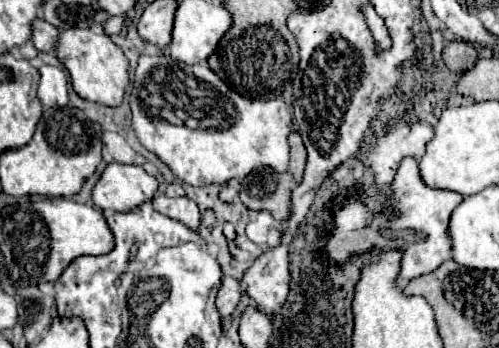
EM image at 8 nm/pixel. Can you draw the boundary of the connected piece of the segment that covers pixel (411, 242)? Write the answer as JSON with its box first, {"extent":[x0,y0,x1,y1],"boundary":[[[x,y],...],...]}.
{"extent":[320,157,462,289],"boundary":[[[412,157],[402,159],[394,181],[382,193],[380,213],[372,213],[358,195],[352,195],[352,189],[350,193],[342,193],[326,203],[326,209],[332,215],[332,235],[320,249],[320,257],[328,265],[344,265],[346,261],[370,251],[398,249],[402,251],[402,261],[397,281],[403,289],[412,279],[432,273],[442,261],[452,257],[448,221],[452,211],[460,205],[462,195],[424,185],[418,163]]]}

